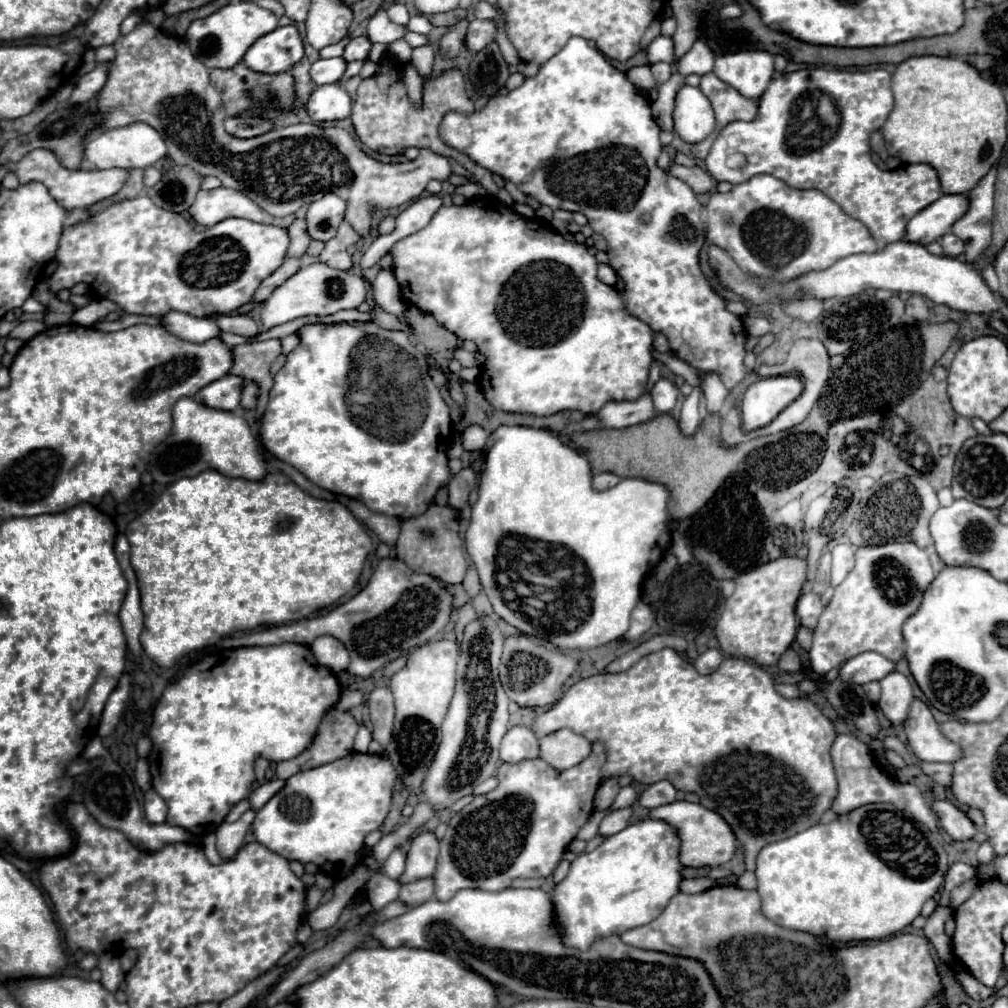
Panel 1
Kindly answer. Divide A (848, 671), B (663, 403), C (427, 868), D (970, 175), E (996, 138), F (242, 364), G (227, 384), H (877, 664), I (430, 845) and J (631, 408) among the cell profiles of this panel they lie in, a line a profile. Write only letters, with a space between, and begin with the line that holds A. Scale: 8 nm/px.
A H
B
C I
D E
F
G
J

